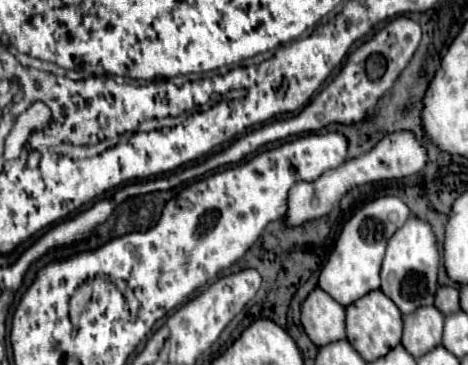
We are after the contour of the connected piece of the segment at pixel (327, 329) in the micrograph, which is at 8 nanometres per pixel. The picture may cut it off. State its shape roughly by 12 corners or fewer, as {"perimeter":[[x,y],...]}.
{"perimeter":[[322,288],[302,302],[316,346],[344,340],[344,306]]}

